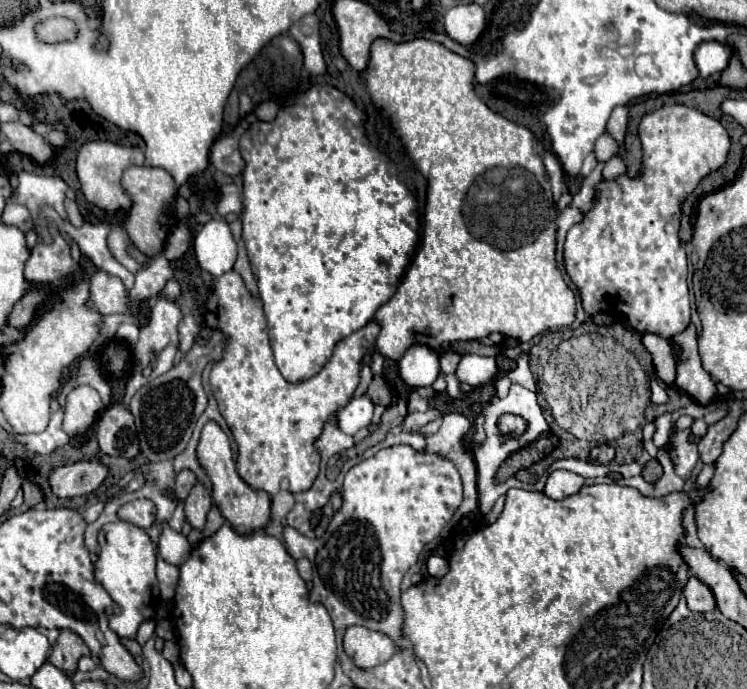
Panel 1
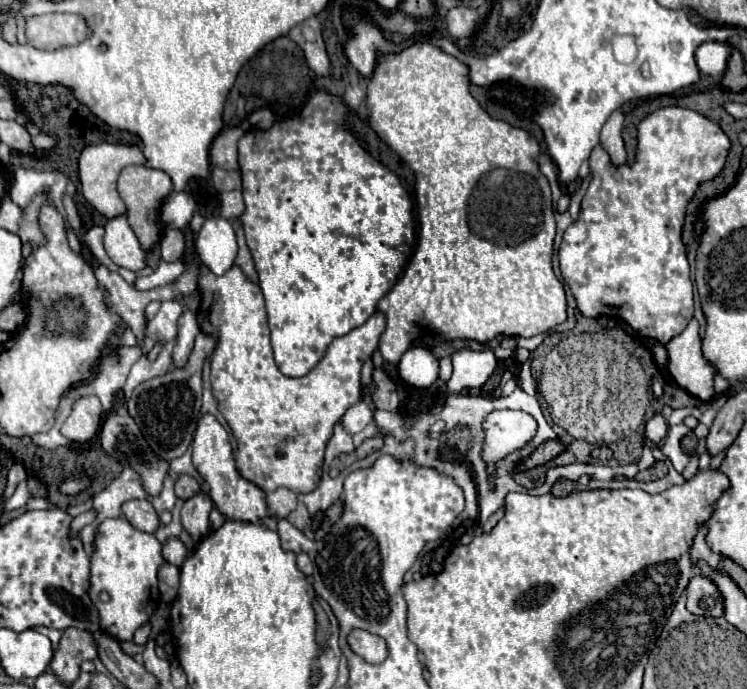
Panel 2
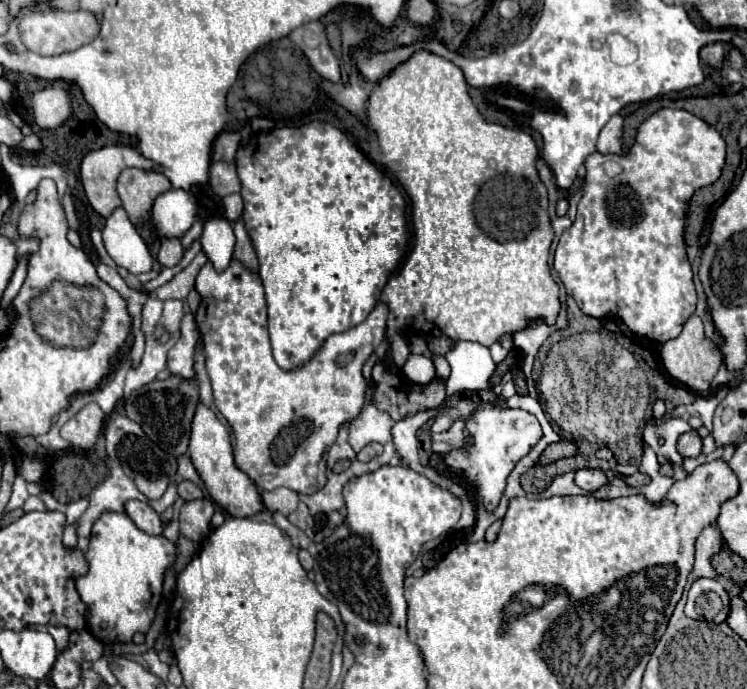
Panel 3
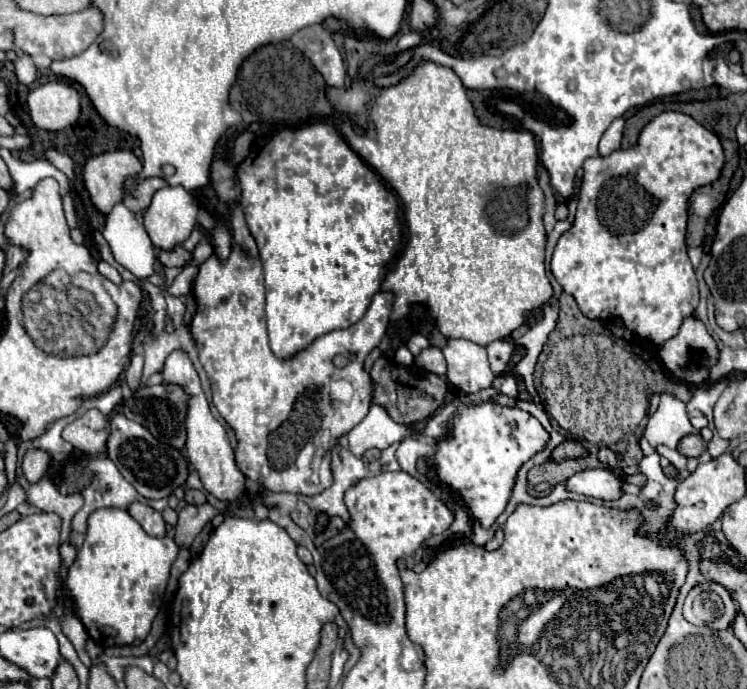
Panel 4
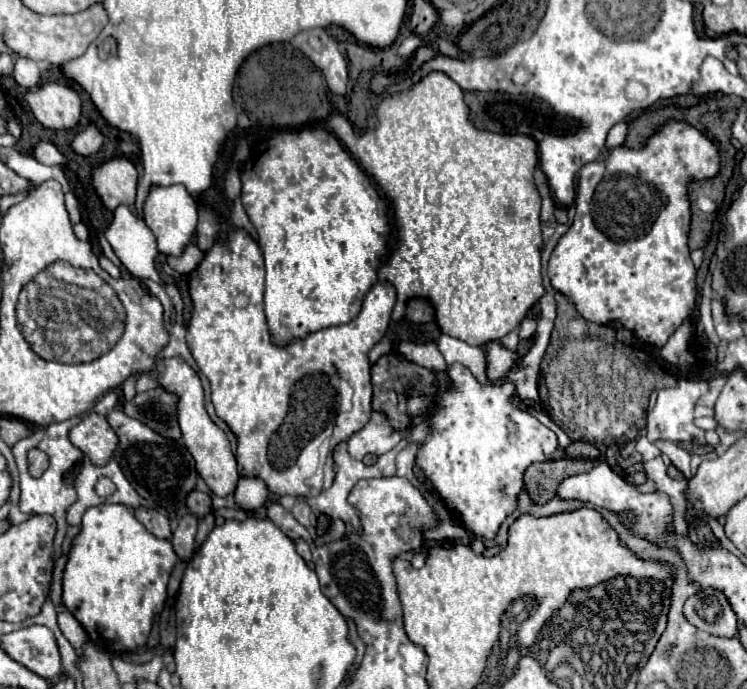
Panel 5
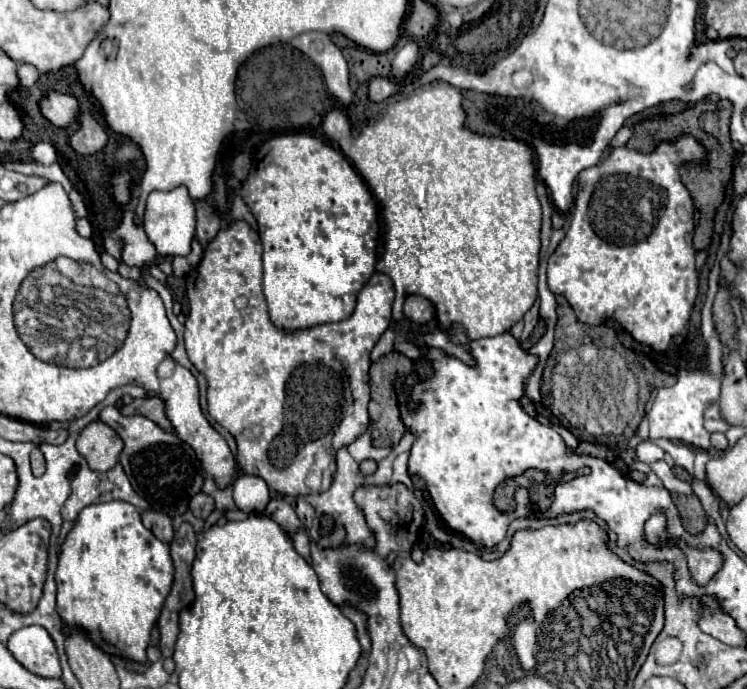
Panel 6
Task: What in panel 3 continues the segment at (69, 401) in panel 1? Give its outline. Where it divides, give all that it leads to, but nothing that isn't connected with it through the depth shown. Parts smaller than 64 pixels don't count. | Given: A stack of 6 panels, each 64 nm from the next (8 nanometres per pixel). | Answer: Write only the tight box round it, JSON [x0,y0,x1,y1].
[60,402,104,448]

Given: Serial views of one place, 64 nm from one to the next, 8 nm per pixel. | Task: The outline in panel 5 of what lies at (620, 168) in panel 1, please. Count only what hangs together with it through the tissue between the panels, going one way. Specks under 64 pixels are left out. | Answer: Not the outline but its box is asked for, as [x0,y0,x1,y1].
[606,122,626,150]

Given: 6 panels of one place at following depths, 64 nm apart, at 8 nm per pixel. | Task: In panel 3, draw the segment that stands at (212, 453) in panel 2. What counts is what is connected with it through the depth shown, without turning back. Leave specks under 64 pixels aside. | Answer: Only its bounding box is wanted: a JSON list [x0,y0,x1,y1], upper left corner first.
[190,404,264,518]

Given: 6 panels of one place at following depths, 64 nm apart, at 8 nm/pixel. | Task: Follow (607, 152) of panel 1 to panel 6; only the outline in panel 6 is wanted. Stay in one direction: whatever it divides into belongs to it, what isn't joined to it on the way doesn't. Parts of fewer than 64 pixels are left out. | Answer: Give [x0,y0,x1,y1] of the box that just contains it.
[548,134,708,352]

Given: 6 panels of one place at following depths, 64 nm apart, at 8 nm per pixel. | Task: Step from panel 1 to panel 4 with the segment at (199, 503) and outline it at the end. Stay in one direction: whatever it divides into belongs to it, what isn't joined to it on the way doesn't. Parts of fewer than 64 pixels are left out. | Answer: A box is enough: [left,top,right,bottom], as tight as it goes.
[176,502,218,546]

